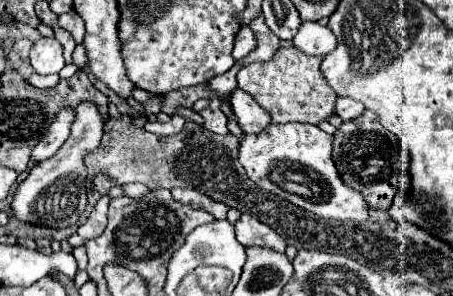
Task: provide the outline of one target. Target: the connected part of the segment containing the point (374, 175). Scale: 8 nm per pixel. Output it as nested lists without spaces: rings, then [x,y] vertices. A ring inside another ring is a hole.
[[[365,111],[361,119],[343,123],[335,133],[333,161],[337,161],[337,169],[347,185],[353,189],[361,189],[369,207],[373,209],[389,209],[397,191],[405,179],[409,179],[409,155],[405,147],[397,141],[393,133],[379,125],[377,115]]]

